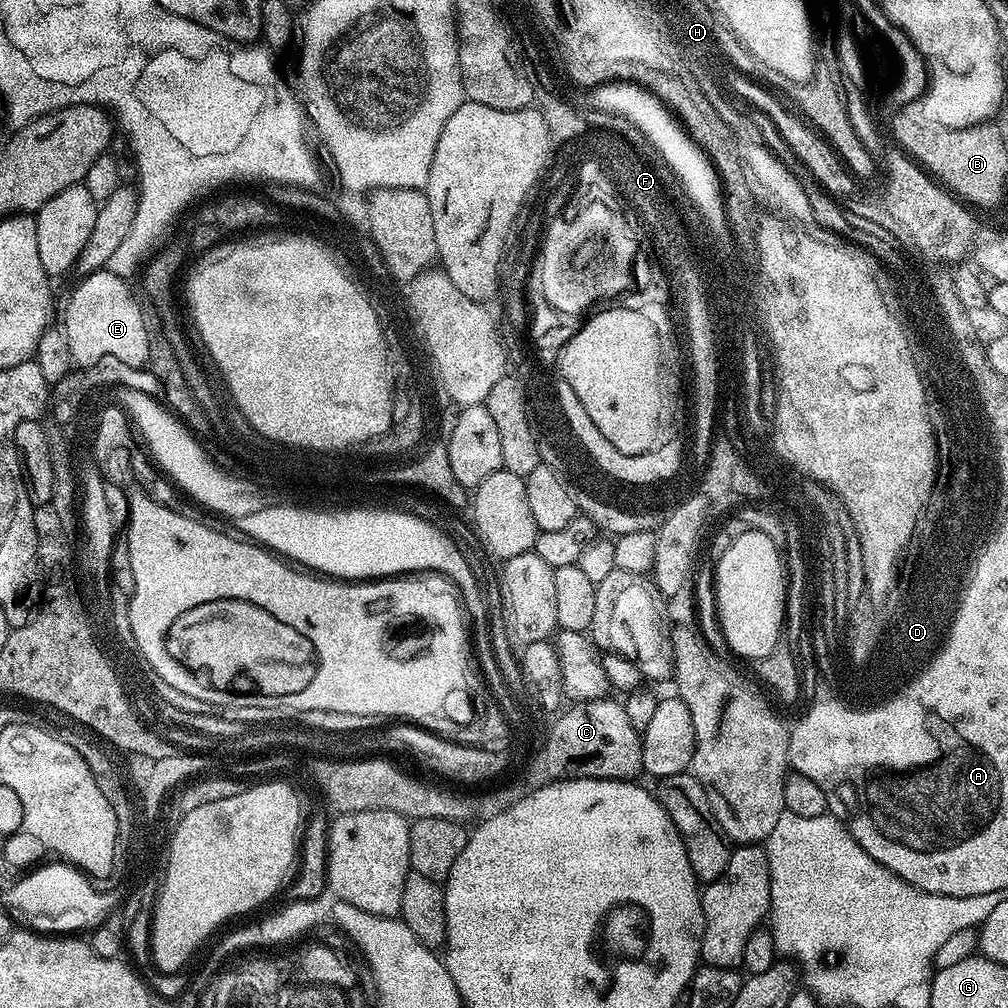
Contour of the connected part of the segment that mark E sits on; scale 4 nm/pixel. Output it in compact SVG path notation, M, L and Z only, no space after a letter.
M107 270L89 272L72 292L62 327L70 342L70 354L77 365L98 362L103 356L118 358L134 368L147 365L148 338L142 322L140 300L132 296L129 281Z

